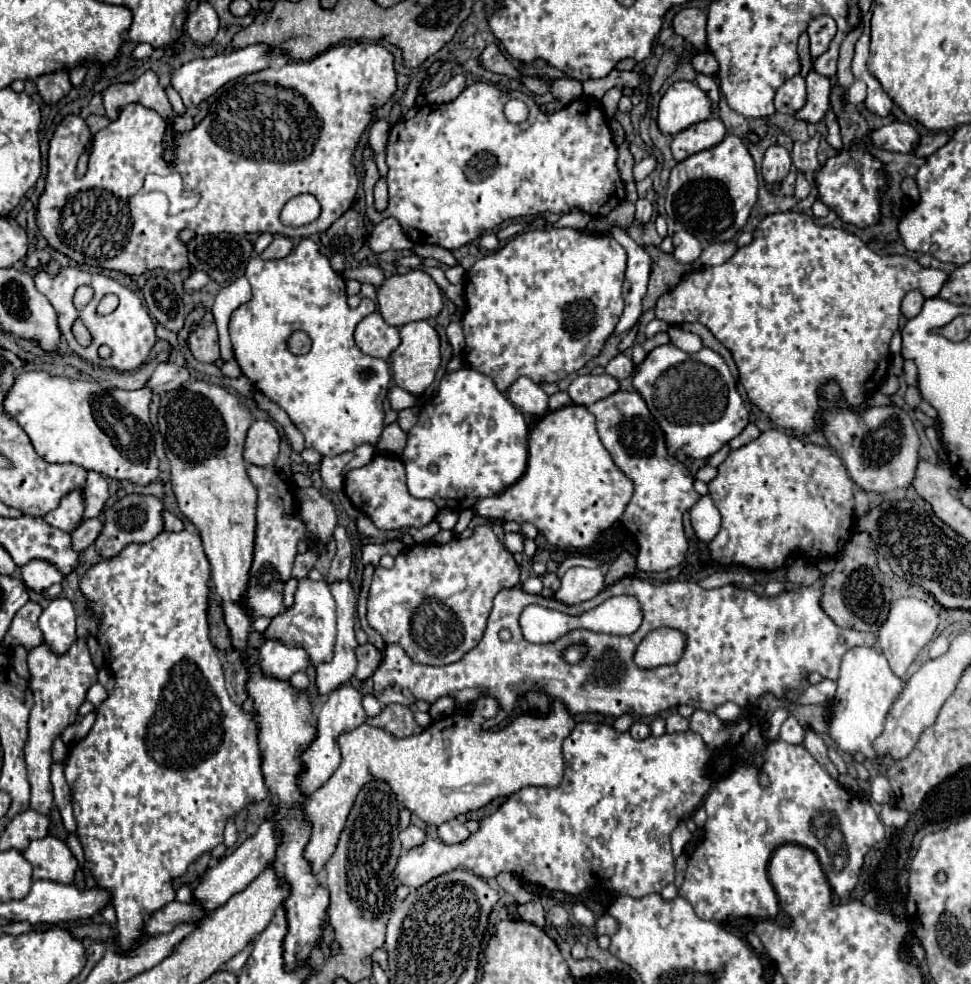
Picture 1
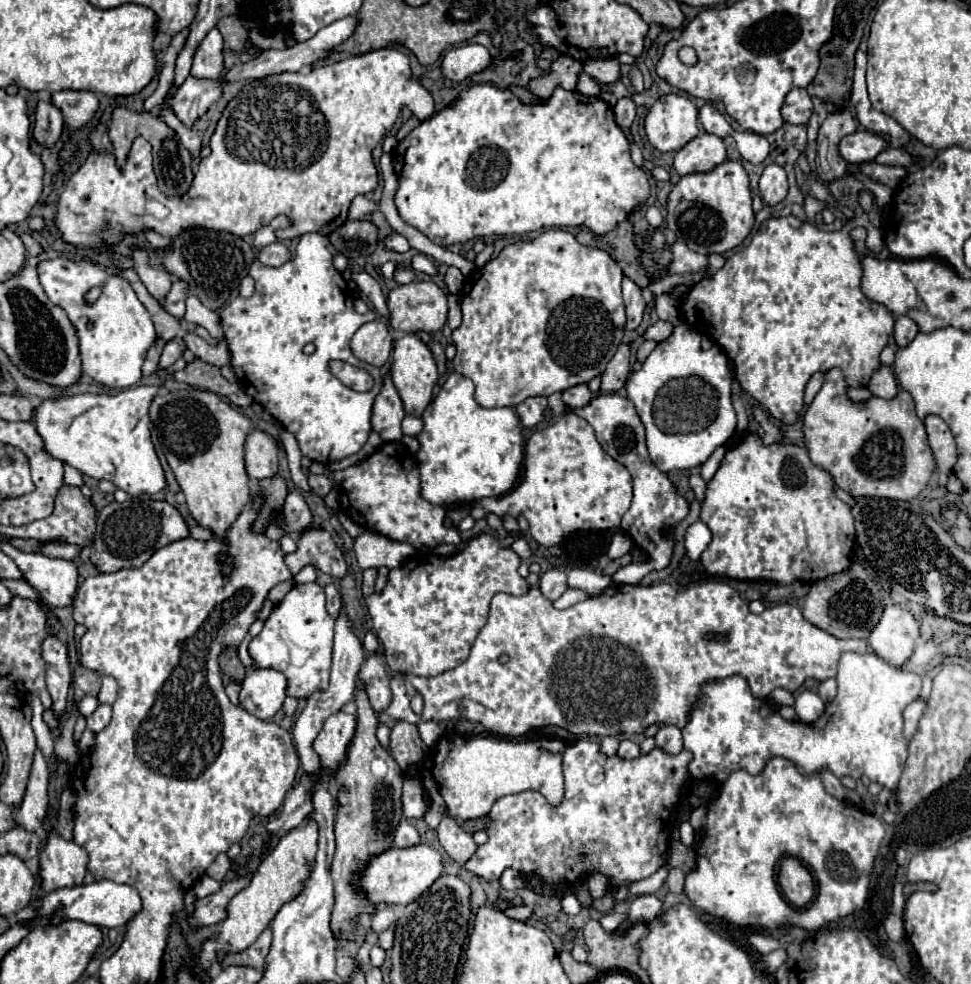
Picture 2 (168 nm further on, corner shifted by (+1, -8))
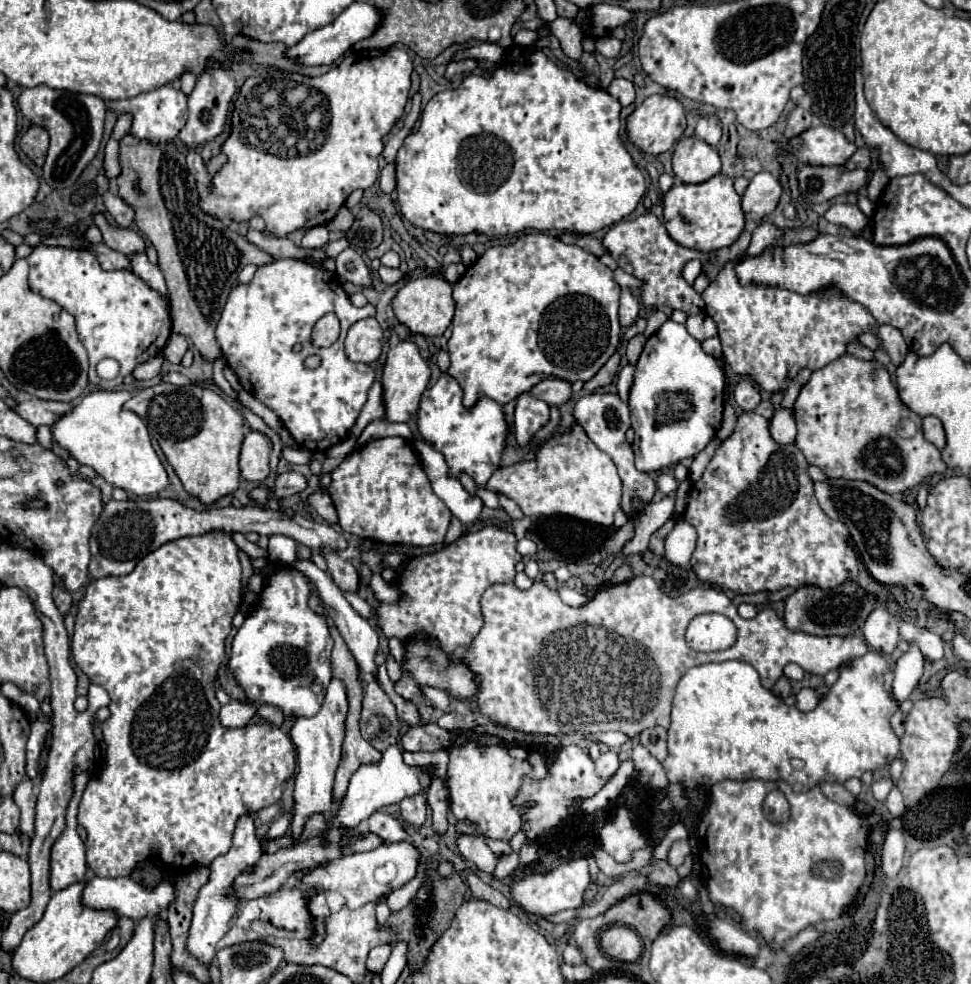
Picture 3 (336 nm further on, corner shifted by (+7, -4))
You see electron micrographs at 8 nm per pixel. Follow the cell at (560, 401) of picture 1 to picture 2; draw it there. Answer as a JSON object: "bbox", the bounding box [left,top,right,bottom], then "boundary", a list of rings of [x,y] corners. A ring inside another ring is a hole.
{"bbox":[572,393,689,585],"boundary":[[[617,393],[609,395],[597,395],[587,407],[572,409],[579,417],[583,417],[597,435],[597,441],[601,447],[621,465],[627,467],[627,471],[633,477],[633,503],[629,511],[621,519],[621,529],[629,535],[629,539],[639,545],[647,555],[649,560],[644,563],[631,563],[623,569],[619,569],[613,575],[615,583],[629,583],[635,585],[639,583],[647,573],[651,571],[661,571],[671,563],[673,557],[673,529],[683,521],[689,513],[689,503],[687,499],[677,491],[677,485],[669,479],[667,473],[659,471],[653,461],[649,459],[647,453],[647,443],[645,443],[645,427],[635,411],[635,405]]]}

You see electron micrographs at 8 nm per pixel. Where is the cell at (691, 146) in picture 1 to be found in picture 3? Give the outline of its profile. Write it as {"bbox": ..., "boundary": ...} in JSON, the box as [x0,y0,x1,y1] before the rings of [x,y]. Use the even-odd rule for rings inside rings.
{"bbox":[673,137,721,185],"boundary":[[[697,137],[681,139],[673,153],[675,177],[687,185],[703,183],[721,171],[717,151]]]}

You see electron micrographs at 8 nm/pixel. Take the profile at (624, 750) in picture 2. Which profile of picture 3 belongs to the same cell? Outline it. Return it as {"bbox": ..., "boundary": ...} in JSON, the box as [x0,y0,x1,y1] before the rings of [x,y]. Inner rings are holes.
{"bbox":[595,751,619,777],"boundary":[[[613,751],[603,753],[597,761],[595,761],[595,771],[599,777],[611,777],[611,773],[615,773],[619,767],[619,755]]]}

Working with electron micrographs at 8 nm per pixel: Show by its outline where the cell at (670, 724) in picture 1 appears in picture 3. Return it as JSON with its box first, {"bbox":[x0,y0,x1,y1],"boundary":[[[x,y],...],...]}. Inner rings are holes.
{"bbox":[641,727,667,761],"boundary":[[[663,727],[645,729],[641,733],[641,745],[645,745],[655,759],[665,761],[665,757],[667,757],[667,729],[663,729]]]}

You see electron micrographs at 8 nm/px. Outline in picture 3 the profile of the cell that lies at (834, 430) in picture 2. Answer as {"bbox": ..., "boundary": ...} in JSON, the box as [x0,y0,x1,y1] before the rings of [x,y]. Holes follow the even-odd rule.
{"bbox":[793,355,947,495],"boundary":[[[841,355],[837,361],[829,363],[827,367],[813,371],[811,377],[809,377],[809,381],[807,381],[807,383],[801,387],[801,391],[799,391],[799,397],[797,397],[795,407],[793,407],[793,415],[795,415],[795,421],[797,421],[797,443],[795,443],[795,445],[803,451],[807,463],[819,467],[819,469],[821,469],[827,477],[831,477],[831,479],[839,479],[839,477],[843,477],[843,479],[859,479],[859,481],[867,481],[867,483],[875,485],[877,489],[881,489],[881,491],[885,491],[885,493],[889,493],[889,495],[895,495],[895,493],[903,493],[903,491],[907,491],[907,489],[919,485],[925,477],[929,477],[929,475],[933,475],[933,473],[943,473],[943,471],[947,469],[945,463],[941,461],[939,449],[937,449],[935,445],[931,445],[931,443],[923,437],[919,415],[915,415],[909,407],[903,405],[903,401],[899,399],[899,393],[897,393],[895,385],[891,383],[891,377],[889,377],[887,369],[885,369],[879,361],[875,361],[875,359],[873,359],[873,361],[863,361],[863,359],[851,357],[851,355]],[[907,423],[911,423],[915,431],[909,433]]]}

